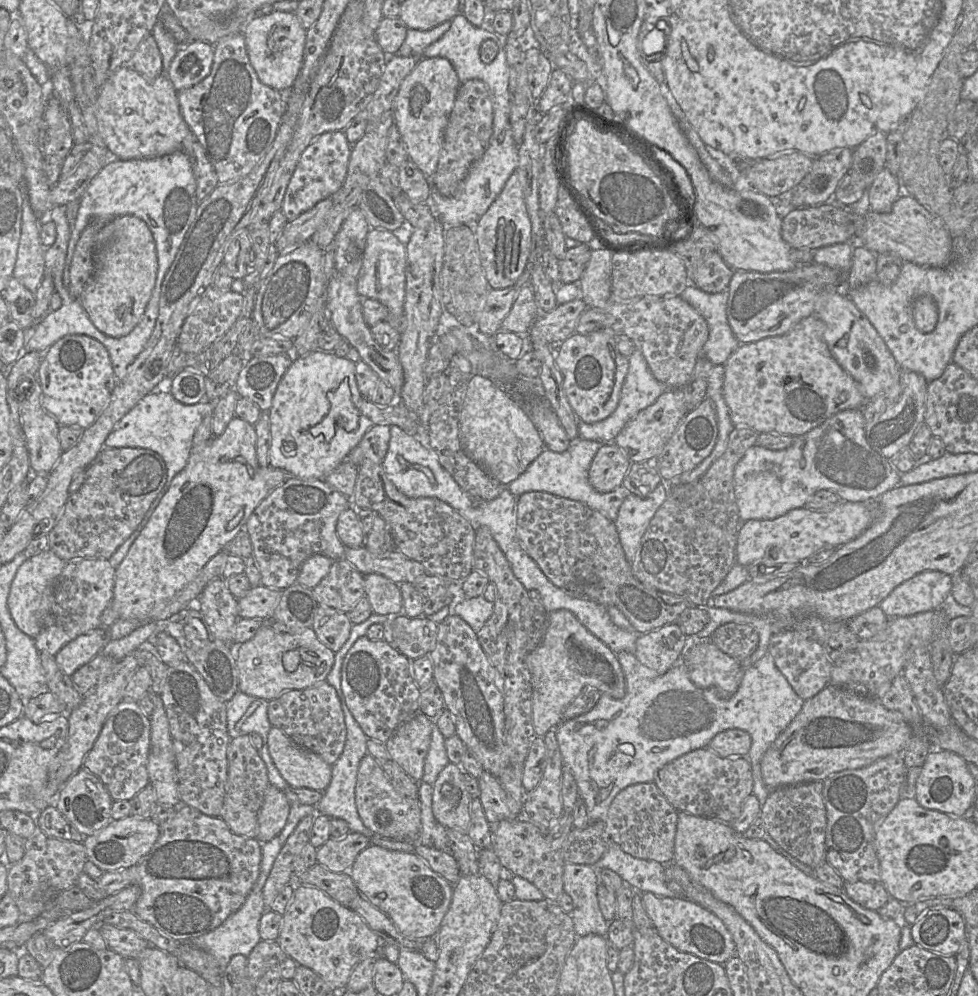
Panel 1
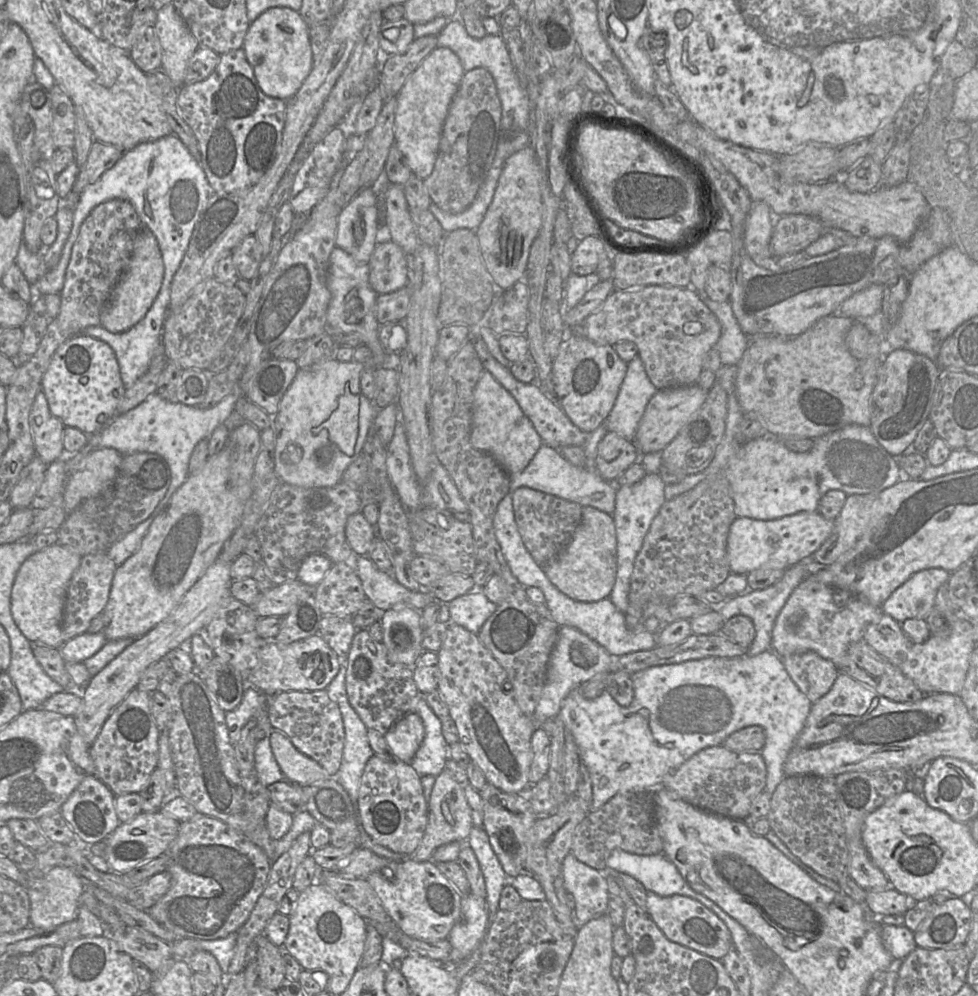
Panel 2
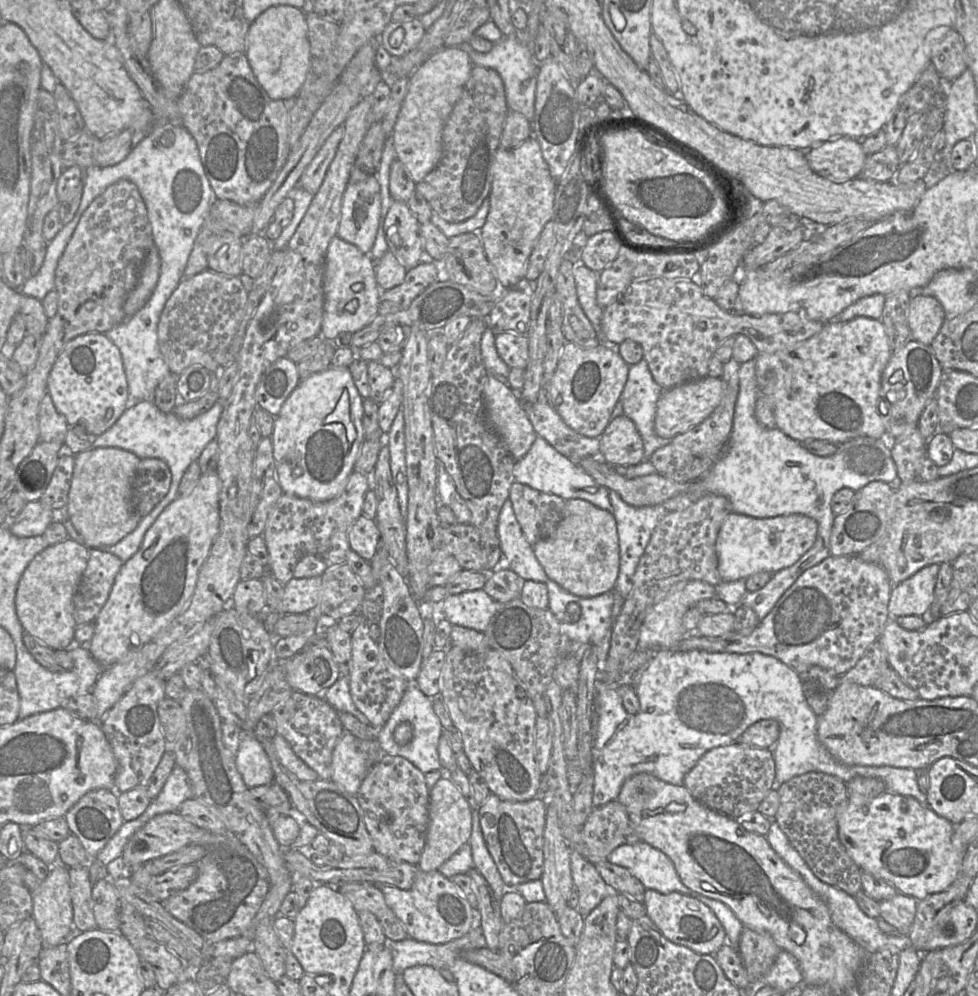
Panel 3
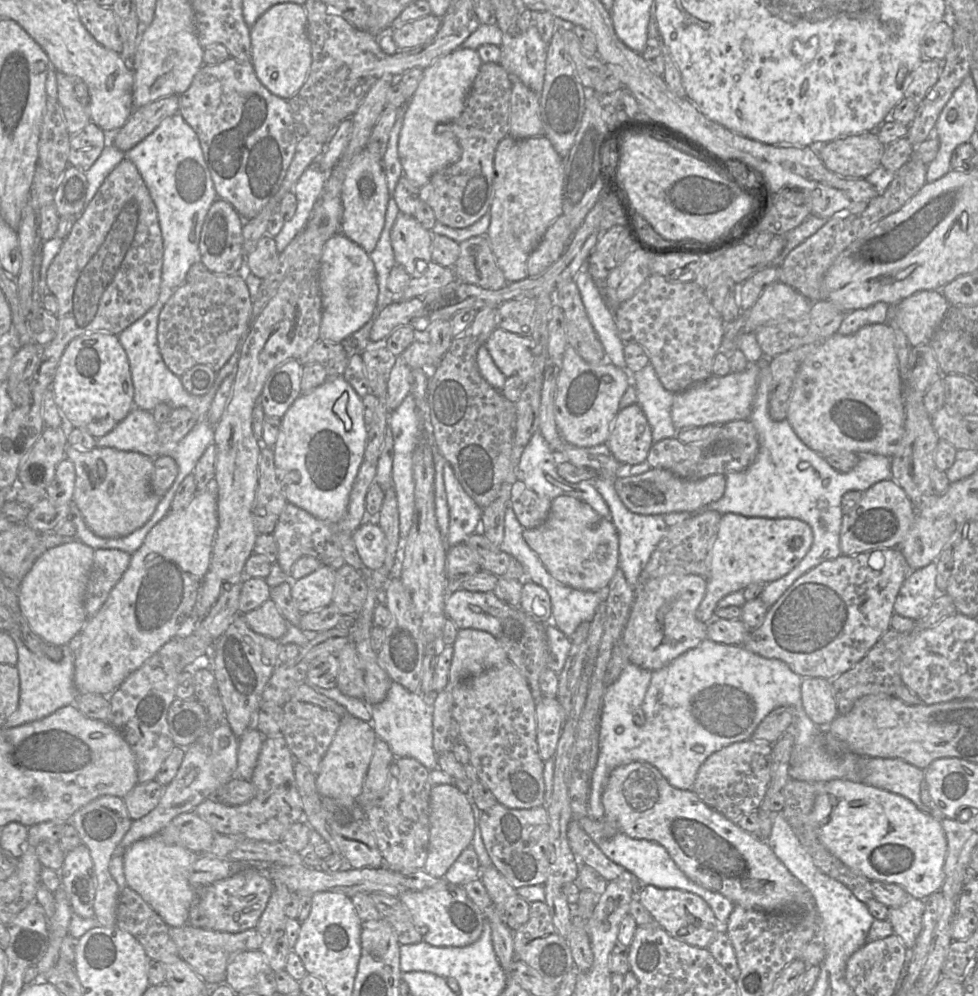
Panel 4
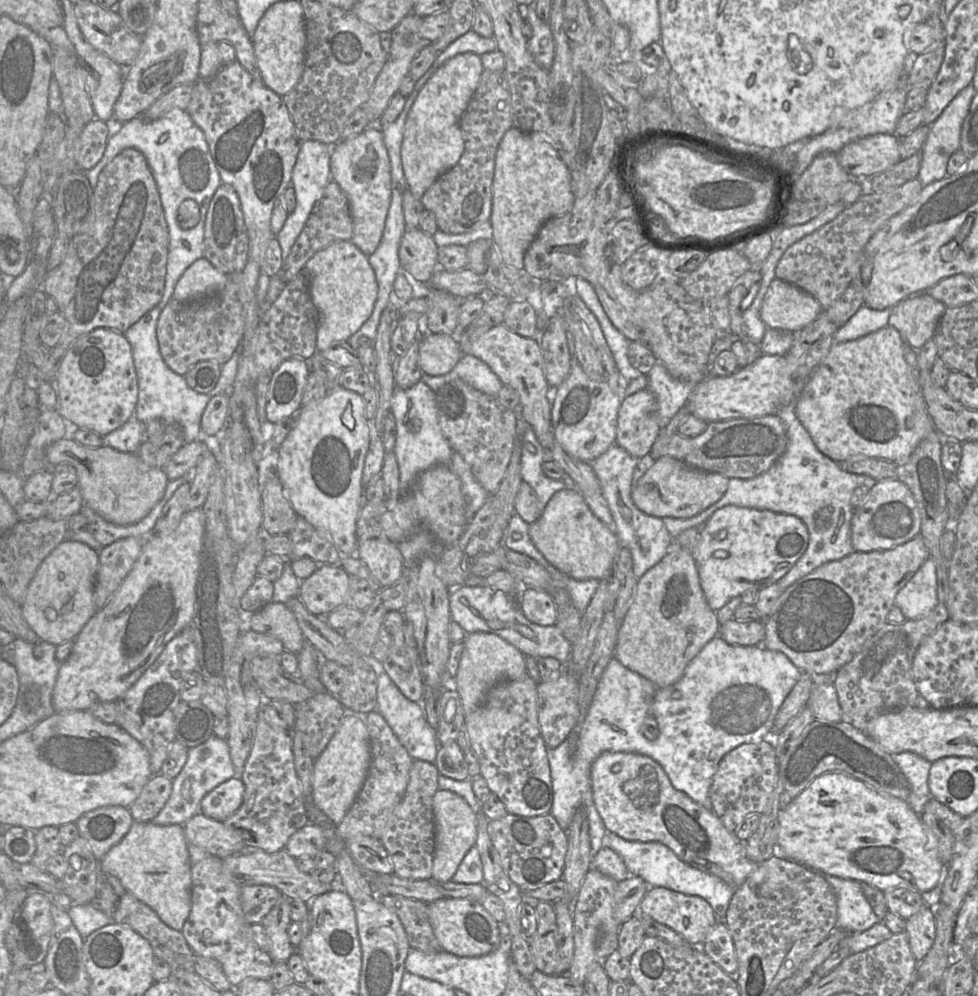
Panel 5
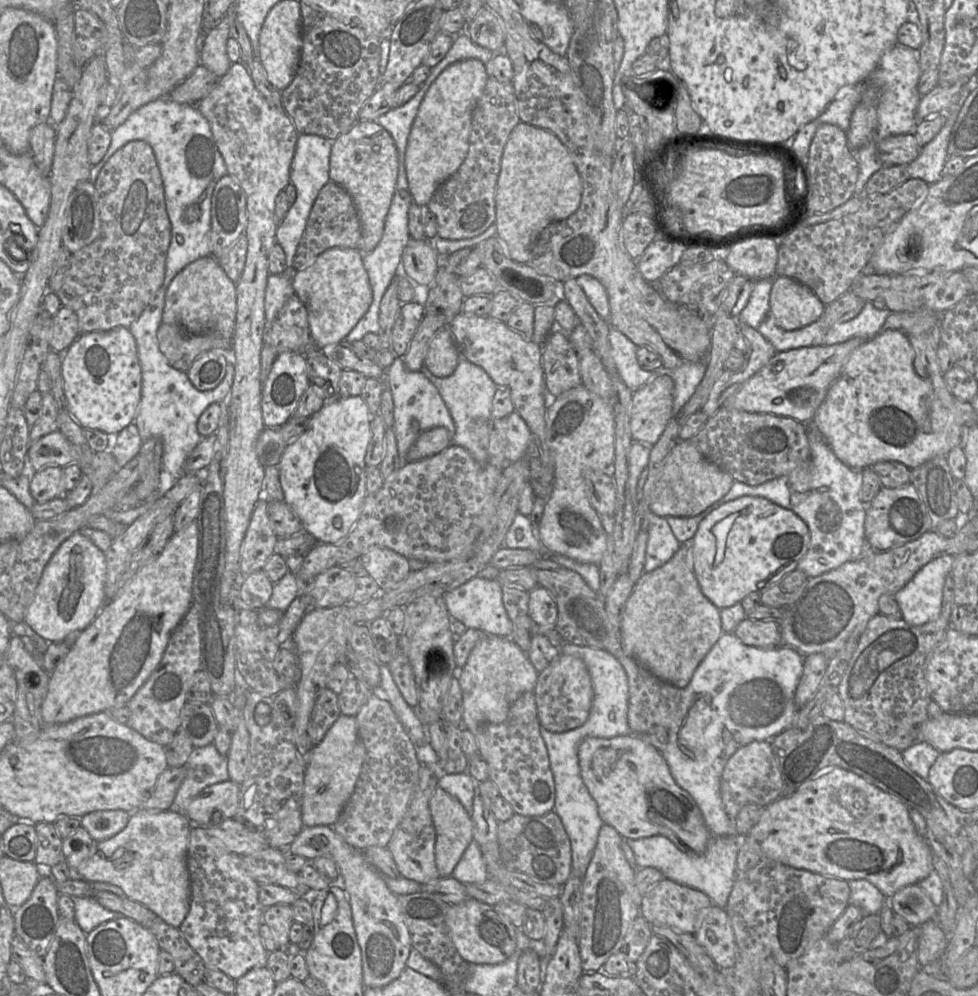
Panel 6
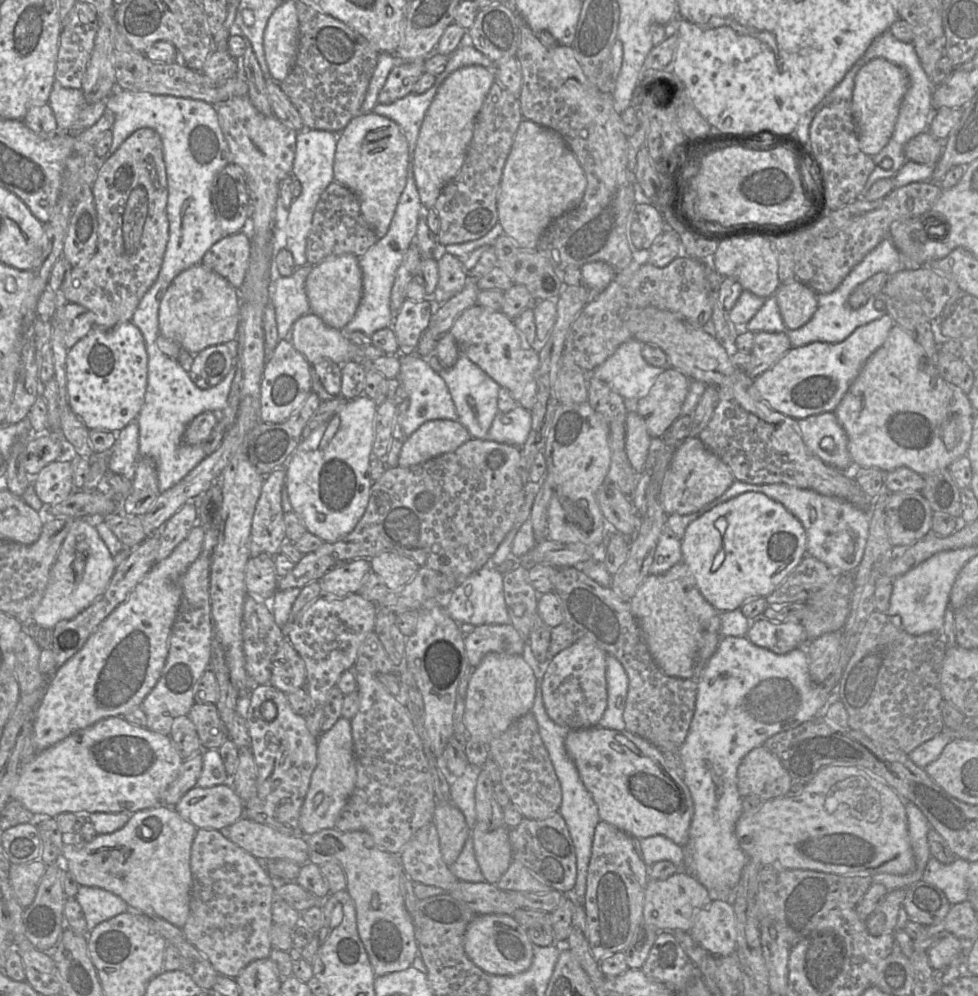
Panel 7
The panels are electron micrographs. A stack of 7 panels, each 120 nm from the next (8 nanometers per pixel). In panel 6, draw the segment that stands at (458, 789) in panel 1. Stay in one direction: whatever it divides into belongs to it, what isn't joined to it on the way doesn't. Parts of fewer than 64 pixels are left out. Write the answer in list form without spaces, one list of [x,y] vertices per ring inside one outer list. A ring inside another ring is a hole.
[[[439,786],[431,796],[430,810],[436,830],[436,866],[440,877],[449,877],[473,839],[473,822],[463,805]]]

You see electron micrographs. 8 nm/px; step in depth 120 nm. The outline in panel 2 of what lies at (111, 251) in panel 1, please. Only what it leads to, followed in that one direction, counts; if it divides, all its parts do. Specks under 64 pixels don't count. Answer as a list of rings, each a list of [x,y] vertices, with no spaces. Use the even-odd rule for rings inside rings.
[[[146,227],[137,235],[127,268],[100,313],[100,325],[111,333],[123,333],[141,321],[151,308],[162,285],[164,264],[158,242]]]

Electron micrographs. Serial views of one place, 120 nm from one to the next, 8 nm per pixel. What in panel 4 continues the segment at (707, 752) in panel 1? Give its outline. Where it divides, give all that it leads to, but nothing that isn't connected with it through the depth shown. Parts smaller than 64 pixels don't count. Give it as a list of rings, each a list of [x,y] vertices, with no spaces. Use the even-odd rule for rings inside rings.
[[[748,739],[711,754],[698,769],[692,792],[707,806],[736,822],[740,817],[758,810],[771,777],[772,744]]]

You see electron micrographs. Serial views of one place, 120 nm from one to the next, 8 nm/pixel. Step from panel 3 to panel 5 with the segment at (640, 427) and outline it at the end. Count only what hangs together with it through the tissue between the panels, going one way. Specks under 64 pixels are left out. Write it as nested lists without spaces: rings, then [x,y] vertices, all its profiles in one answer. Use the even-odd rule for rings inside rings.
[[[661,363],[647,374],[648,388],[655,396],[661,428],[665,427],[688,401],[697,384],[674,378]]]

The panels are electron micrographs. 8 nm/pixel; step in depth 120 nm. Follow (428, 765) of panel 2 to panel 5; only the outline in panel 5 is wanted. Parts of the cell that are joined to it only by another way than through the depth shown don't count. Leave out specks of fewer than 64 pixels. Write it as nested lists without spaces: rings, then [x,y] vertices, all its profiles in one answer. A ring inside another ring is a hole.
[[[380,672],[377,678],[376,710],[384,717],[400,743],[405,747],[413,760],[435,763],[437,750],[440,747],[434,729],[426,719],[417,702],[406,698],[386,672]]]

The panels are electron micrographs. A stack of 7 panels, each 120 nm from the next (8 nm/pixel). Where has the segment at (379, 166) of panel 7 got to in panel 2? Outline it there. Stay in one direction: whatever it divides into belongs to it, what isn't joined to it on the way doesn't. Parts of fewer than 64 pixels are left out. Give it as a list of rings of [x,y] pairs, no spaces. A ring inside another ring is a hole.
[[[365,187],[339,213],[335,245],[347,252],[358,265],[368,264],[376,246],[379,204],[379,199],[372,187]]]

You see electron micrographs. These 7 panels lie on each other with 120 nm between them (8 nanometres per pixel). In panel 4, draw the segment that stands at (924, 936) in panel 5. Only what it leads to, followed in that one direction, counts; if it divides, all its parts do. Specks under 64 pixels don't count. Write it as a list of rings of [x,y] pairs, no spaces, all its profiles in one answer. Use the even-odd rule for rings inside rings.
[[[909,898],[899,907],[889,908],[888,921],[907,949],[912,949],[922,928],[924,900]]]

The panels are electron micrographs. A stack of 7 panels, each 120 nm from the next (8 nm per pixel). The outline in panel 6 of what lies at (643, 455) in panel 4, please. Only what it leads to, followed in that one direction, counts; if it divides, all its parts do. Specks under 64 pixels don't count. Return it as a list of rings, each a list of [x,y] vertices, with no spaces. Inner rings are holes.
[[[661,375],[632,393],[630,415],[631,435],[634,442],[655,445],[672,419],[674,382],[668,375]]]

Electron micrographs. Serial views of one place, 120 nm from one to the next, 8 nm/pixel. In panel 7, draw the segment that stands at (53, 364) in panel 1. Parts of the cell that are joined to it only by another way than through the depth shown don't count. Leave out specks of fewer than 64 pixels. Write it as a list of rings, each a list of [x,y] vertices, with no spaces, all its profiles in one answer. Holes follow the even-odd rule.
[[[132,321],[122,322],[110,330],[93,328],[84,338],[68,350],[66,358],[66,375],[68,404],[74,414],[86,425],[86,427],[89,430],[95,431],[111,431],[113,433],[120,432],[131,422],[136,422],[136,419],[144,404],[148,382],[148,354],[141,331],[132,323]]]

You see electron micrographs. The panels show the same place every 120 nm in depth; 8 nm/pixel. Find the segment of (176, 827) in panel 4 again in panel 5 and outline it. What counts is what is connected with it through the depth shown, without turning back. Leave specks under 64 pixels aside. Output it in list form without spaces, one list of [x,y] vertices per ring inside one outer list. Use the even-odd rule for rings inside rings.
[[[200,812],[189,819],[183,827],[189,844],[220,858],[240,853],[246,848],[245,841],[233,828]]]

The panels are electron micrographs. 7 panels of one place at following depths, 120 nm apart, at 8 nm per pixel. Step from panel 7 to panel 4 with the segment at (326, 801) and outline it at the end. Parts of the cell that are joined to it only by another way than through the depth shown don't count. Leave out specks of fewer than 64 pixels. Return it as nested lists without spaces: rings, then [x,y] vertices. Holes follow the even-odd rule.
[[[350,714],[342,717],[340,726],[321,761],[320,771],[316,776],[316,788],[319,794],[332,798],[358,798],[363,789],[376,739],[371,721],[364,721]]]

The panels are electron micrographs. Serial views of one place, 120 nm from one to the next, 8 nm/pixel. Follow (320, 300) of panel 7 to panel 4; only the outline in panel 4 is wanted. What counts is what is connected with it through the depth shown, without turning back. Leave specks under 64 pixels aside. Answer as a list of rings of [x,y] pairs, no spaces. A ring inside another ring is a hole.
[[[341,232],[329,238],[323,247],[319,287],[322,299],[319,339],[341,343],[373,316],[378,297],[374,264],[368,253]]]

